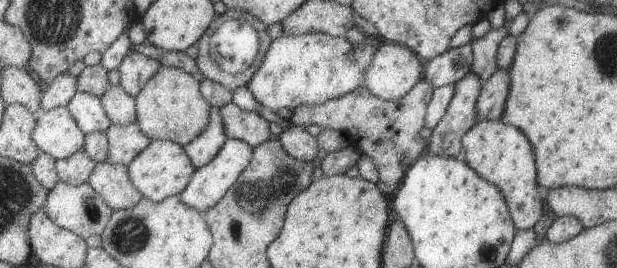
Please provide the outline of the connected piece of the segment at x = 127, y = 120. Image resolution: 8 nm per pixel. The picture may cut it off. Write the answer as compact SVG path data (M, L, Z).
M120 85L110 86L99 98L112 125L125 126L136 122L134 98Z

